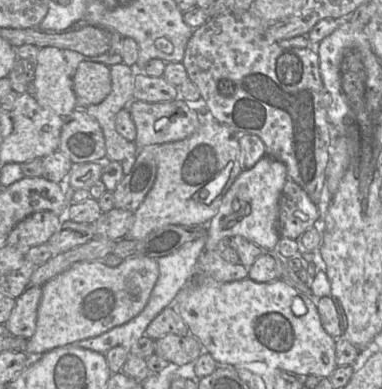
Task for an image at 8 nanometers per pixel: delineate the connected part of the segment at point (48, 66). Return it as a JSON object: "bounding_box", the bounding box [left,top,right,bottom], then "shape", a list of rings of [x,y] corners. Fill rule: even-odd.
{"bounding_box":[32,47,77,117],"shape":[[[57,47],[40,48],[32,83],[32,95],[37,102],[61,117],[77,109],[69,66],[62,50]]]}

